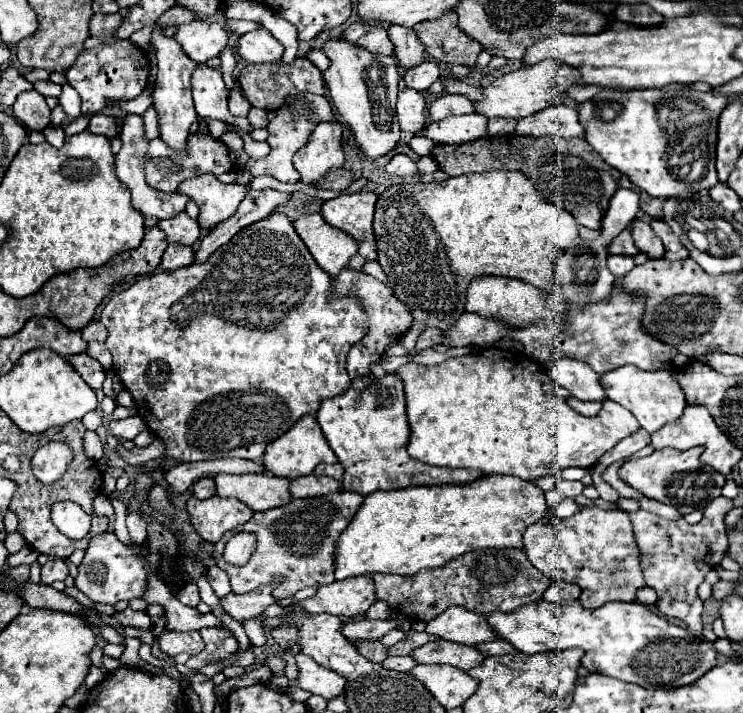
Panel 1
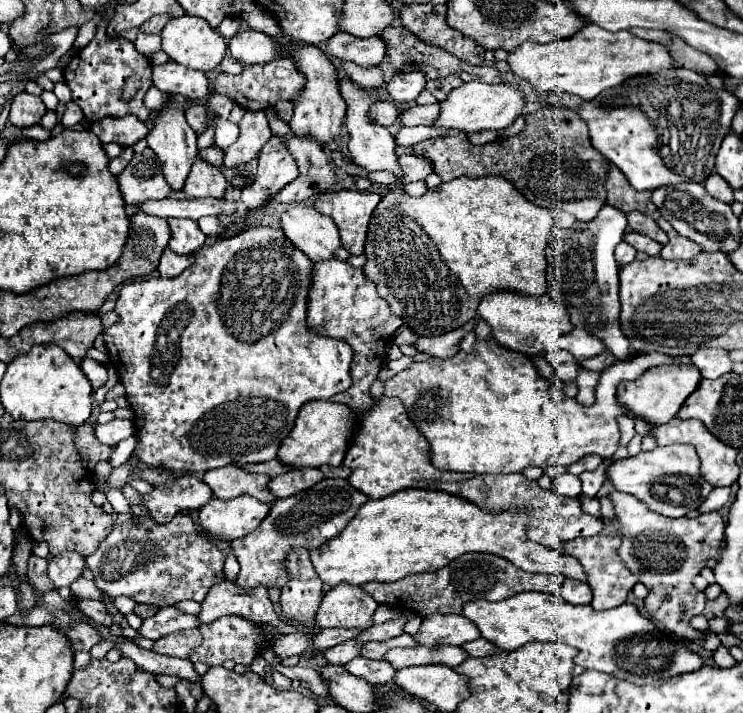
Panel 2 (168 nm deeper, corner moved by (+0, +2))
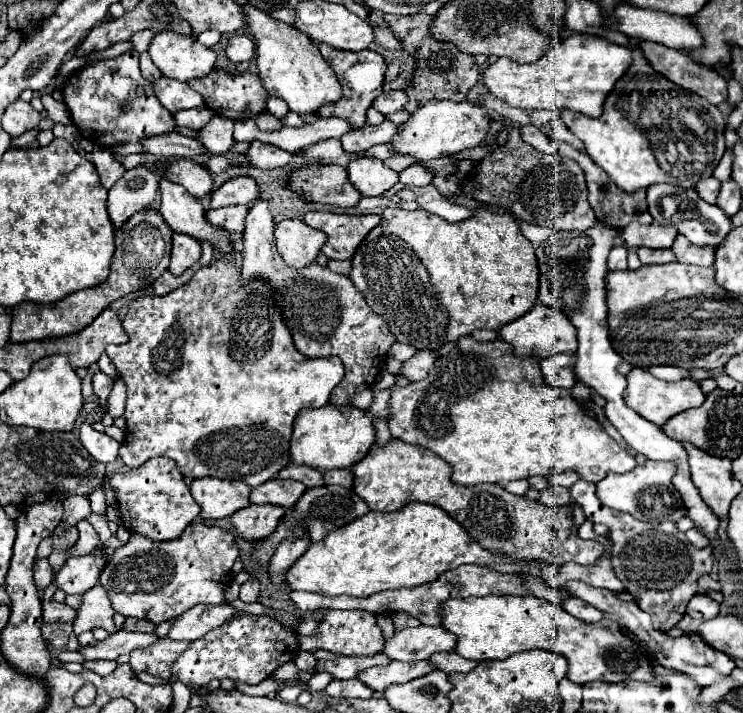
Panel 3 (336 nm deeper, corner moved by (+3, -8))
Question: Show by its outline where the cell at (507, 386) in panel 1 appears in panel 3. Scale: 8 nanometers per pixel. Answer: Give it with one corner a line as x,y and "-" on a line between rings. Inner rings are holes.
465,335
463,339
457,341
457,347
441,357
435,367
429,371
427,379
423,381
417,381
417,383
409,383
407,387
403,389
397,389
391,393
391,401
389,401
389,417
387,417
387,425
389,425
389,431
393,437
397,439
403,439
403,441
409,441
413,445
423,445
427,449
431,449
435,455
439,455
441,459
445,459
453,473
451,473
451,479
453,483
457,485
477,485
477,483
501,483
501,481
513,481
513,479
529,479
533,475
543,475
543,477
553,477
561,471
577,471
585,481
591,481
591,483
599,483
609,471
613,473
627,473
631,471
637,463
635,463
635,457
629,455
625,449
621,449
605,431
603,427
595,421
595,419
589,419
577,405
577,401
573,399
571,403
571,391
567,389
557,389
557,387
551,387
549,383
545,383
543,375
541,375
541,367
539,367
539,361
537,359
527,359
527,357
515,357
511,353
511,347
507,347
507,343
503,341
489,341
489,343
477,343
471,335

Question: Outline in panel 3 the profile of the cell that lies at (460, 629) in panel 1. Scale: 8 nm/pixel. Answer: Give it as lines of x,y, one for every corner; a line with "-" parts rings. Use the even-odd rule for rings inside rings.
413,627
395,631
395,635
385,641
385,653
395,661
423,661
431,659
433,653
453,651
457,637
443,627

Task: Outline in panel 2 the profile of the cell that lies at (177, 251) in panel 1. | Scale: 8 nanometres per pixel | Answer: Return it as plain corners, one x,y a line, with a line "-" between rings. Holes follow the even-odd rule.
166,249
162,259
160,259
160,265
158,265
158,273
162,277
178,277
184,269
188,269
192,263
194,263
194,253
190,255
176,255
174,251

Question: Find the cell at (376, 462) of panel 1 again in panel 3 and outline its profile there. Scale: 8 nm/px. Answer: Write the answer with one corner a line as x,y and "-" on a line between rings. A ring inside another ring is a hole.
389,439
385,445
375,443
369,453
351,467
351,473
355,477
353,491
369,505
371,511
389,513
411,501
431,503
445,509
455,521
459,521
479,545
507,553
515,559
543,559
553,565
569,561
593,565
603,553
603,545
597,539
585,541
579,537
579,527
573,523
571,507
549,509
545,503
513,495
495,483
471,487
455,485
451,481
451,467
443,459
425,447
411,445
401,439

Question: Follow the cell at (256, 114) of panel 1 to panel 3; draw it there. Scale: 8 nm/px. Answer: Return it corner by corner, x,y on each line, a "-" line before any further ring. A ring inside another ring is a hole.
253,139
249,143
249,149
245,153
239,153
237,159
241,163
247,163
247,165
253,165
259,169
277,169
277,167
289,165
295,159
295,155
291,155
271,143
261,143
261,141

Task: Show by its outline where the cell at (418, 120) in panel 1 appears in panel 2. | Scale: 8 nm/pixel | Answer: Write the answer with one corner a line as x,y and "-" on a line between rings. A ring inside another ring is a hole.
378,101
378,103
374,103
374,109
370,109
370,119
378,121
378,125
390,127
396,123
400,111
402,109
392,101

